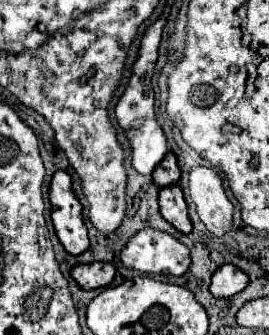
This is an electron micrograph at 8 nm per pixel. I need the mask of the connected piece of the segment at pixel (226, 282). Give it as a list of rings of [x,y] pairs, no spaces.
[[[223,265],[213,273],[211,281],[211,293],[215,297],[231,297],[239,291],[243,291],[249,283],[249,277],[235,265]]]

